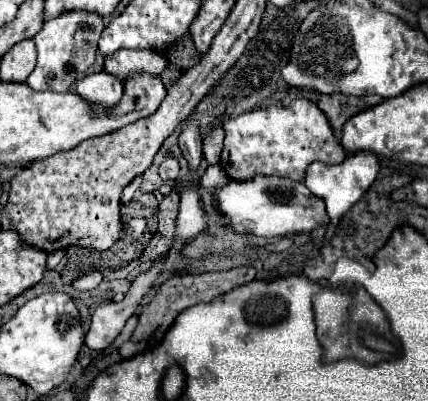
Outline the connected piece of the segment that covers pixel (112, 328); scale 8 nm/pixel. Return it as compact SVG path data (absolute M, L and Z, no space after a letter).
M163 263L155 265L153 269L141 273L133 281L133 285L131 285L131 289L129 289L129 293L125 295L123 301L119 301L119 303L111 301L107 307L99 305L93 311L91 325L89 325L89 331L85 335L85 345L91 351L105 351L117 339L117 335L121 333L125 321L137 309L141 297L153 289L153 285L159 281L163 271L165 271Z

